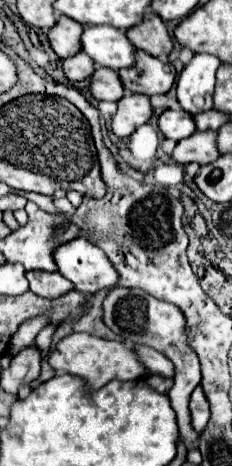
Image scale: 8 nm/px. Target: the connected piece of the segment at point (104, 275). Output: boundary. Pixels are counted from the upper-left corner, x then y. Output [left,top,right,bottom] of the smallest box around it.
[54,236,120,294]

